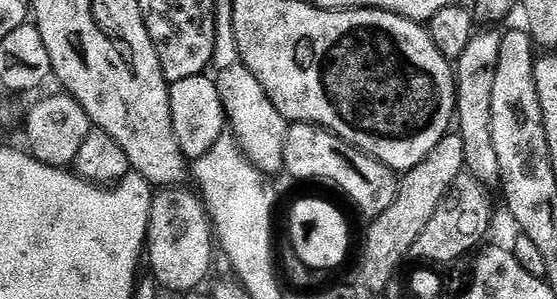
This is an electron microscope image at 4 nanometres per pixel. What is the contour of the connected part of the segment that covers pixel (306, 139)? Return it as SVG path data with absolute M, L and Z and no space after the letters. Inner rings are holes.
M297 124L290 127L287 140L286 173L302 172L307 178L327 178L331 182L341 183L342 190L353 196L354 202L367 216L379 214L387 210L398 198L400 177L393 168L371 158L358 148L341 140L341 164L333 164L333 156L329 156L329 140L321 140L331 131L317 125Z

